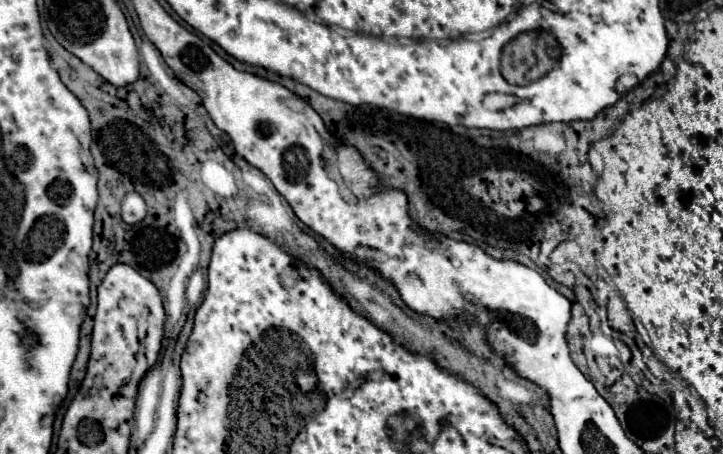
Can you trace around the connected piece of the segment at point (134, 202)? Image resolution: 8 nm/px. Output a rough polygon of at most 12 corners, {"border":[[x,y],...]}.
{"border":[[128,192],[123,200],[123,221],[142,222],[146,202],[138,192]]}

